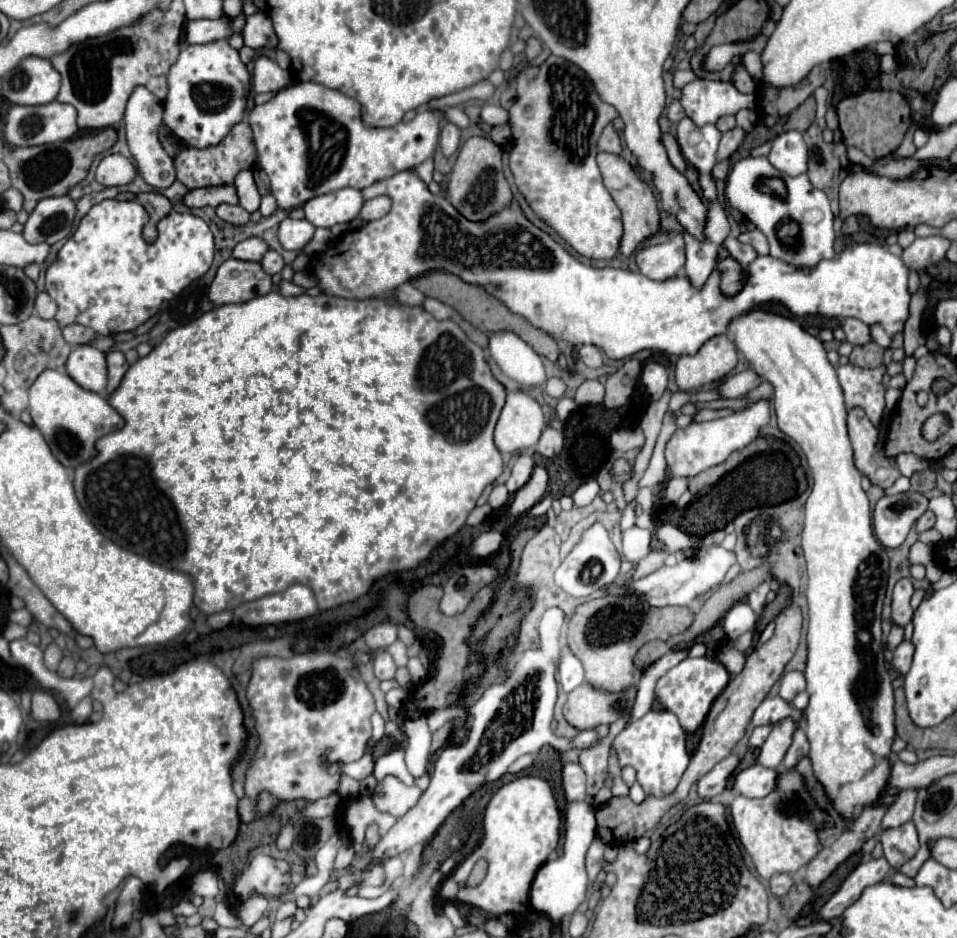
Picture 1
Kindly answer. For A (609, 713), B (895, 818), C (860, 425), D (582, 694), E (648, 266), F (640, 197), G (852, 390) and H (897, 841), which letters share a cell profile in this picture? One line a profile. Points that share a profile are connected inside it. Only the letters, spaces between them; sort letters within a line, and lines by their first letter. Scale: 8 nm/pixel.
A D
B
C
E
F
G
H

